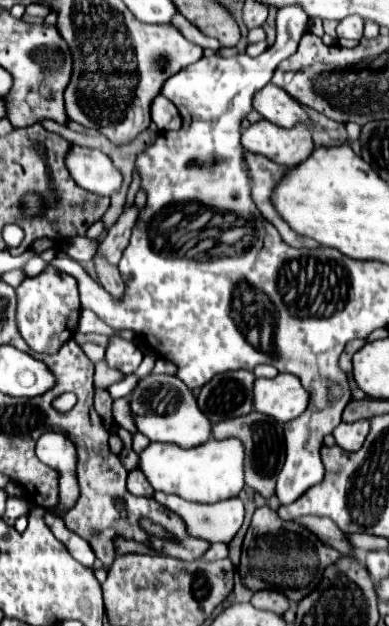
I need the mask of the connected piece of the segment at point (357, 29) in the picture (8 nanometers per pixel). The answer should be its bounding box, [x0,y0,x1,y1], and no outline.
[337,17,363,39]

